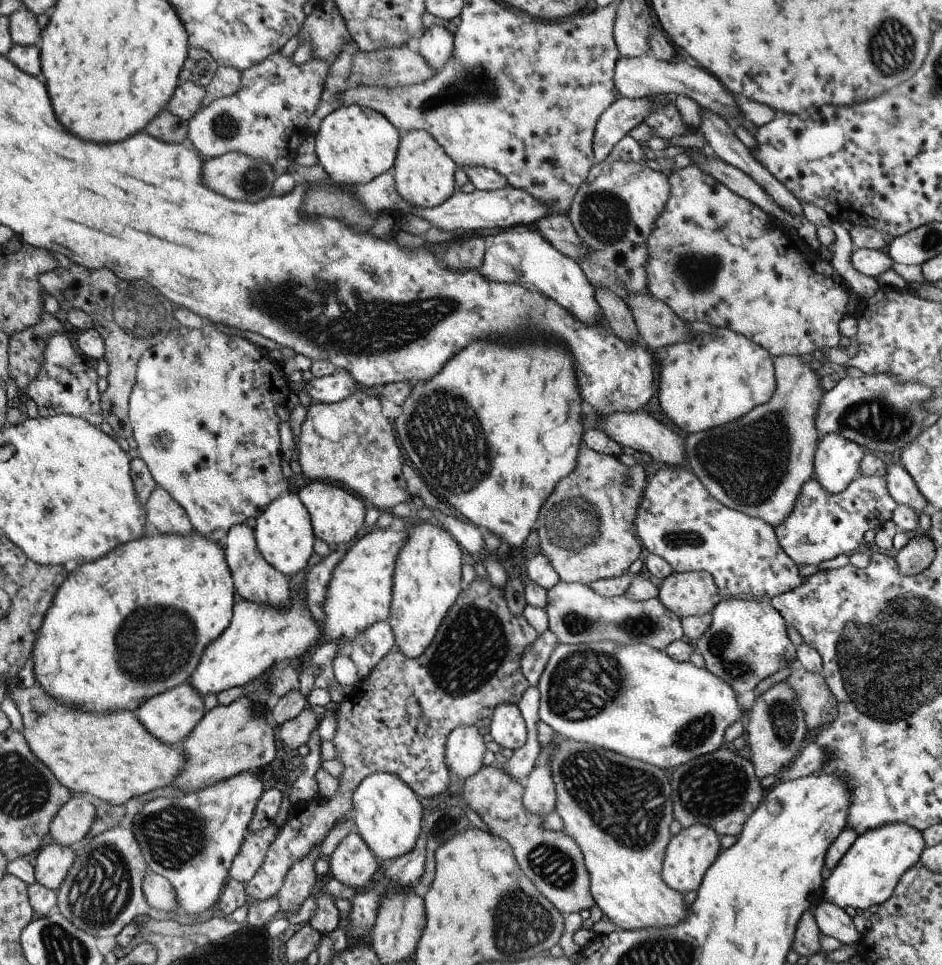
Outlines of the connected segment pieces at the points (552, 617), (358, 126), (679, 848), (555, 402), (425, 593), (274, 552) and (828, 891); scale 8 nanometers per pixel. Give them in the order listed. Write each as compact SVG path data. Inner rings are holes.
M562 580L547 591L547 597L545 610L549 614L549 630L561 644L609 640L627 645L631 642L647 644L664 651L669 644L685 636L681 618L668 610L659 598L645 601L634 601L625 595L606 598L596 594L590 585L568 584Z
M343 105L328 114L313 135L319 163L340 185L366 184L392 171L401 133L379 111L364 105Z
M694 824L682 829L678 834L671 836L666 847L666 854L662 865L662 880L666 886L682 894L698 890L706 870L714 864L721 851L720 837L716 830L712 830L706 824Z
M472 342L468 348L464 348L454 358L450 358L450 364L444 366L444 370L441 369L428 381L418 382L413 386L410 396L401 406L401 414L392 420L392 425L404 456L409 459L422 480L438 498L450 504L450 507L452 506L456 512L460 512L472 524L488 528L494 536L498 536L502 541L508 542L510 546L518 548L526 542L526 538L536 527L534 522L538 518L538 512L540 512L544 500L550 496L550 492L558 484L558 480L566 478L574 472L578 453L583 444L582 436L586 431L586 428L582 428L580 402L582 402L582 398L578 396L572 358L564 348L554 346L550 342L534 342L534 344L524 342L524 344L516 344L516 346Z
M422 522L409 531L410 536L398 552L394 569L392 600L388 624L392 627L394 644L406 658L418 658L436 636L442 620L464 586L461 546L444 528Z
M286 491L273 501L256 519L254 530L257 532L257 546L266 562L290 576L308 569L308 560L311 560L310 556L314 552L312 550L314 546L312 516L296 494Z
M894 822L894 824L866 830L864 834L858 835L828 879L823 880L820 890L822 899L842 909L852 906L858 912L874 904L882 904L890 898L906 870L918 864L925 848L922 831L916 830L914 826L908 826L906 822Z

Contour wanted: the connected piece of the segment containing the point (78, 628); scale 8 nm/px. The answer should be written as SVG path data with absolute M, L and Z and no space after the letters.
M196 530L190 536L179 534L156 534L128 542L126 546L118 546L118 550L112 550L106 554L106 558L100 558L98 562L86 562L71 566L69 576L60 586L53 604L46 612L46 622L42 622L42 630L38 632L38 646L33 646L35 684L42 687L46 694L57 699L58 704L82 710L82 712L94 712L94 714L114 714L121 710L134 712L141 708L149 698L157 697L172 690L175 686L184 685L197 670L197 666L204 656L205 649L217 640L226 628L229 628L232 620L232 608L236 600L237 590L234 590L233 573L228 570L229 563L226 562L224 546L206 538Z

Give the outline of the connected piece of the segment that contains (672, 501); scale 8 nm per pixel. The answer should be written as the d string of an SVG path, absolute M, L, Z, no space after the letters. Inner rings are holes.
M681 466L660 468L643 488L642 502L636 511L635 529L645 553L654 553L670 563L674 573L706 571L710 573L724 597L752 596L771 599L802 582L798 565L782 550L774 527L762 518L732 510L708 494L706 486L688 469Z

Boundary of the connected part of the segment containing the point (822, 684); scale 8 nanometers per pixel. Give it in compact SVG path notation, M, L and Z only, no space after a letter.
M796 660L791 674L785 680L798 696L800 708L804 713L807 730L818 728L836 720L838 702L830 692L826 679L821 674L808 672L801 662Z

